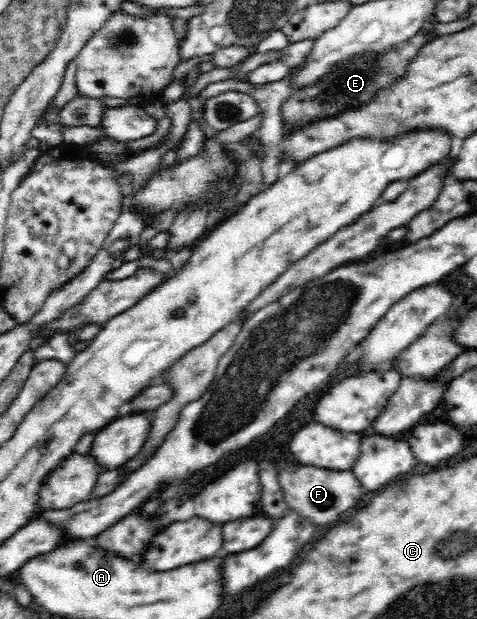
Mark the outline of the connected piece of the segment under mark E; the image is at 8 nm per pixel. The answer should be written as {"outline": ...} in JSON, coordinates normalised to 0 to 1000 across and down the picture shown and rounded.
{"outline":[[[914,47],[876,48],[864,60],[839,69],[836,74],[822,74],[811,84],[763,84],[746,90],[727,92],[702,105],[690,116],[683,116],[665,132],[637,136],[633,142],[621,142],[606,157],[591,163],[587,174],[587,192],[591,194],[591,212],[595,221],[608,220],[616,212],[629,212],[662,195],[683,195],[692,189],[709,189],[713,183],[730,176],[751,176],[759,170],[771,170],[784,163],[788,150],[818,144],[830,131],[855,118],[855,105],[864,95],[881,86],[889,73],[918,60]]]}

